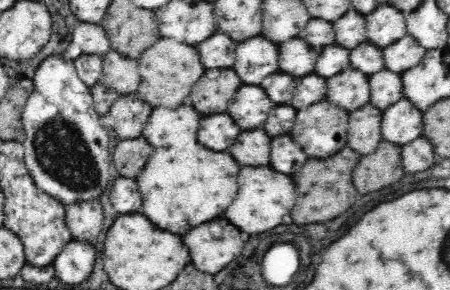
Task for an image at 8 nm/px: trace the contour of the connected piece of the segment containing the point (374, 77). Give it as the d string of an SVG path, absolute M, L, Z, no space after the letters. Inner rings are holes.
M387 68L381 69L377 74L371 74L369 84L371 84L370 103L382 111L404 97L401 74L393 74Z

